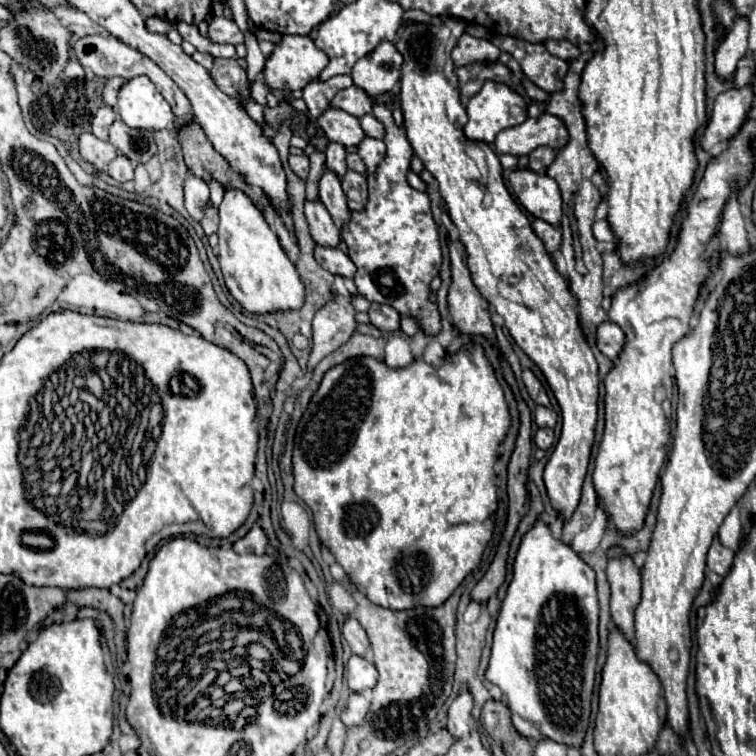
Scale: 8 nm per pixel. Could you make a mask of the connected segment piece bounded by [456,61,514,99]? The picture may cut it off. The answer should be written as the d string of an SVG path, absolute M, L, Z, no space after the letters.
M498 61L496 63L472 63L468 67L458 67L456 75L460 81L460 91L466 99L474 97L486 81L498 81L508 87L514 87L512 71Z

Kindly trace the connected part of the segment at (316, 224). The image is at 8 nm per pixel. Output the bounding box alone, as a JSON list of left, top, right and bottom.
[304,201,342,247]

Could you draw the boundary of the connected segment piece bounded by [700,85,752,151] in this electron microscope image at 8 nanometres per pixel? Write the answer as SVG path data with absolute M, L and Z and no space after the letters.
M752 85L720 93L714 101L710 121L700 137L700 147L704 151L712 151L714 145L732 139L738 133L740 125L744 123L750 105L752 105Z

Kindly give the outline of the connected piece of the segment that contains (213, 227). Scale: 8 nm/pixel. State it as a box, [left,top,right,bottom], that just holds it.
[200,203,218,237]

